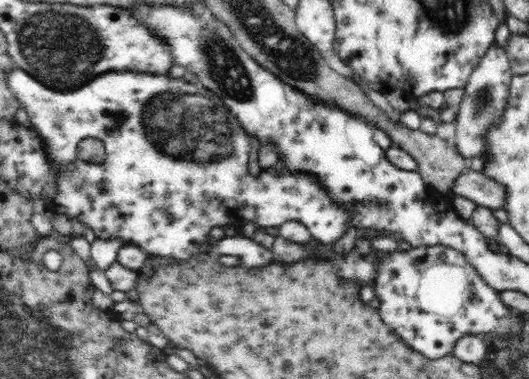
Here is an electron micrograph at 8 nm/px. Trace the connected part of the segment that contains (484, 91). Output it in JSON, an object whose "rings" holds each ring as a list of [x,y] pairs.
{"rings":[[[498,44],[490,46],[464,86],[464,96],[454,120],[455,136],[452,142],[464,158],[482,157],[486,152],[486,134],[490,126],[502,122],[513,76],[505,49]]]}

